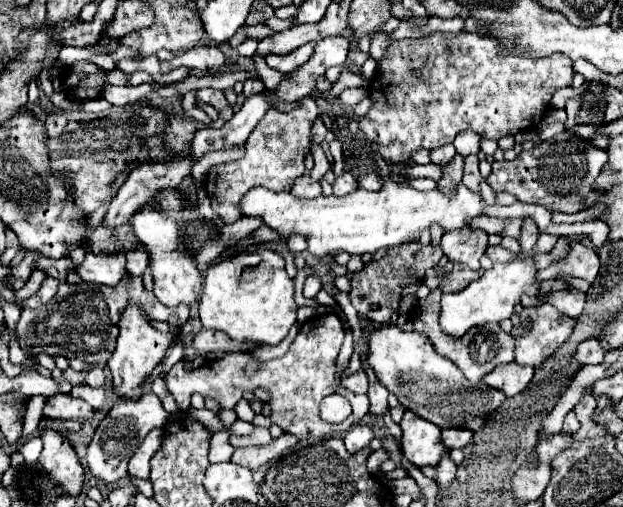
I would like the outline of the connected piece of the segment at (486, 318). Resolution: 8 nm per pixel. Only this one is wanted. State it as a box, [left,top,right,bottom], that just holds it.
[440,258,538,338]

